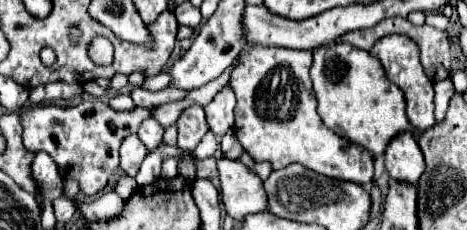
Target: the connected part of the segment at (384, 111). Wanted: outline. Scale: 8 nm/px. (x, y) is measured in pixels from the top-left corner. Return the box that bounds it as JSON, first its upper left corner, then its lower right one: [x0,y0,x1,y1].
[311,42,413,156]

